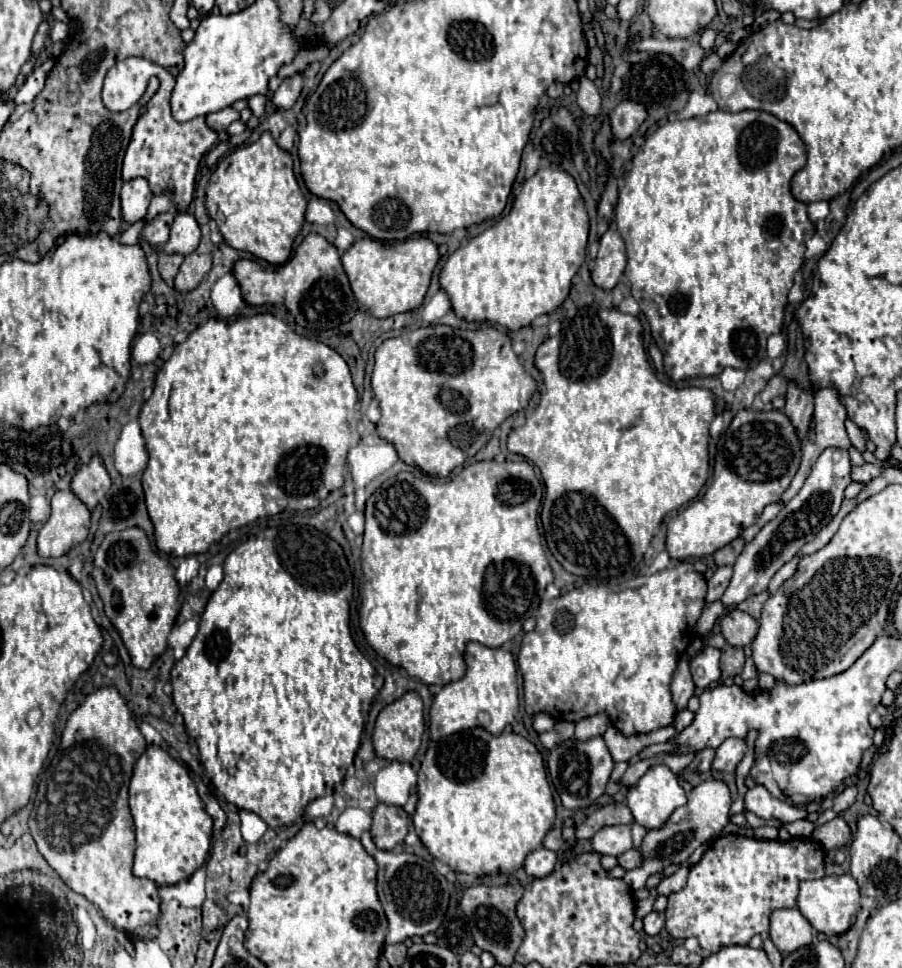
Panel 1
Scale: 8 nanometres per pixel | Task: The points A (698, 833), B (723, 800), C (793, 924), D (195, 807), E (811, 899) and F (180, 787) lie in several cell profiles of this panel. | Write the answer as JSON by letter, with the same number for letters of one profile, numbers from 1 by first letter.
{"A":1,"B":1,"C":2,"D":3,"E":4,"F":3}

